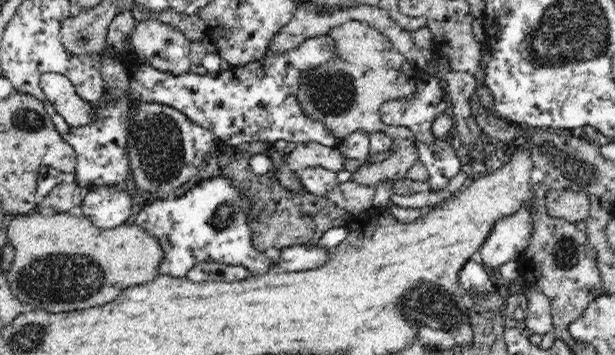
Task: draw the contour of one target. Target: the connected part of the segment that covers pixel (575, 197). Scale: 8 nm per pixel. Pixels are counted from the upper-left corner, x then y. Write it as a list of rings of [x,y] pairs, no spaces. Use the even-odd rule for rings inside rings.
[[[548,188],[545,195],[545,210],[554,219],[565,219],[574,224],[576,221],[586,219],[589,209],[589,198],[582,191]]]

